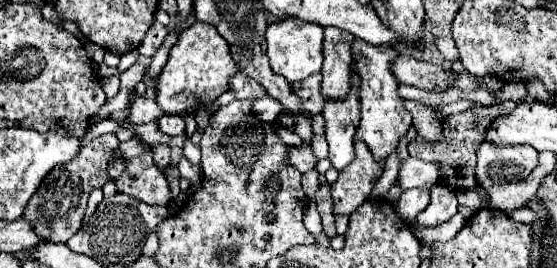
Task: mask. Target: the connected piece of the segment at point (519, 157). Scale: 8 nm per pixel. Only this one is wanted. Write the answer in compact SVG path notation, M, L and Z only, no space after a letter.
M486 140L480 144L476 156L476 180L480 180L484 190L524 180L538 166L538 150L532 146L496 146Z

